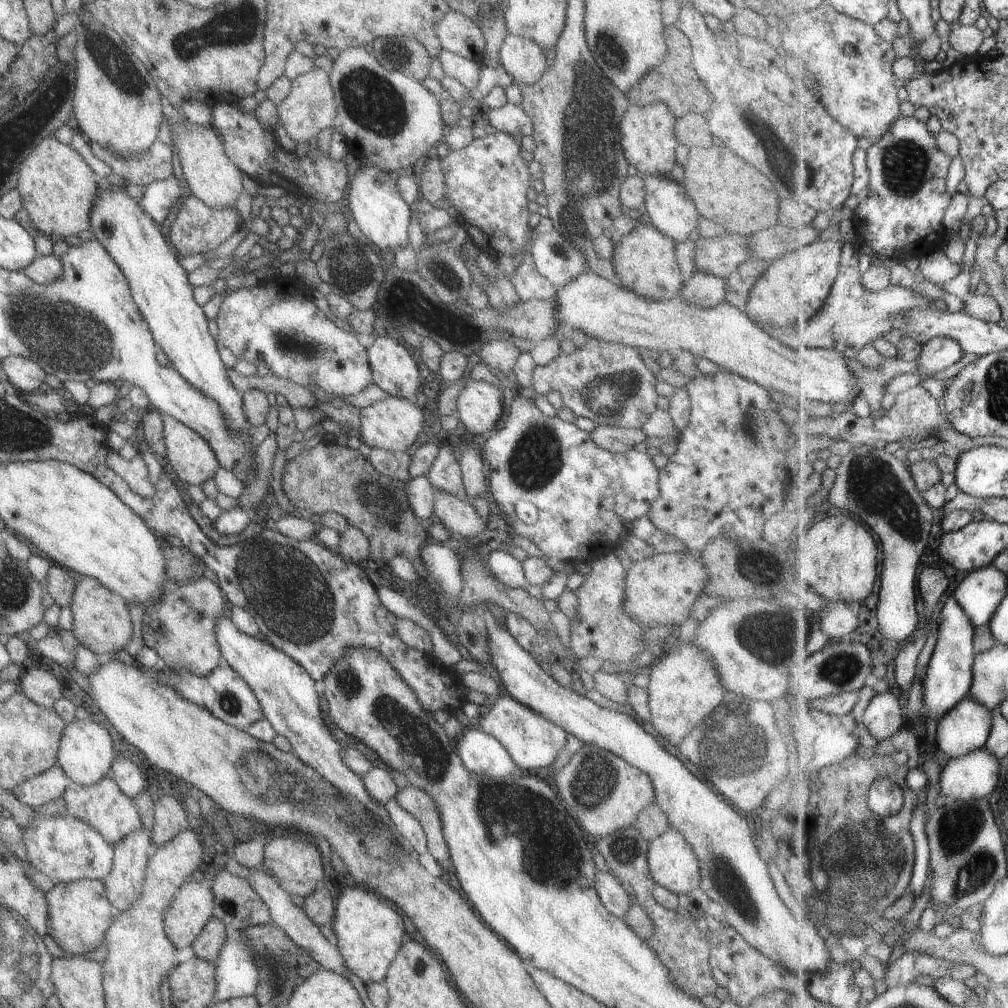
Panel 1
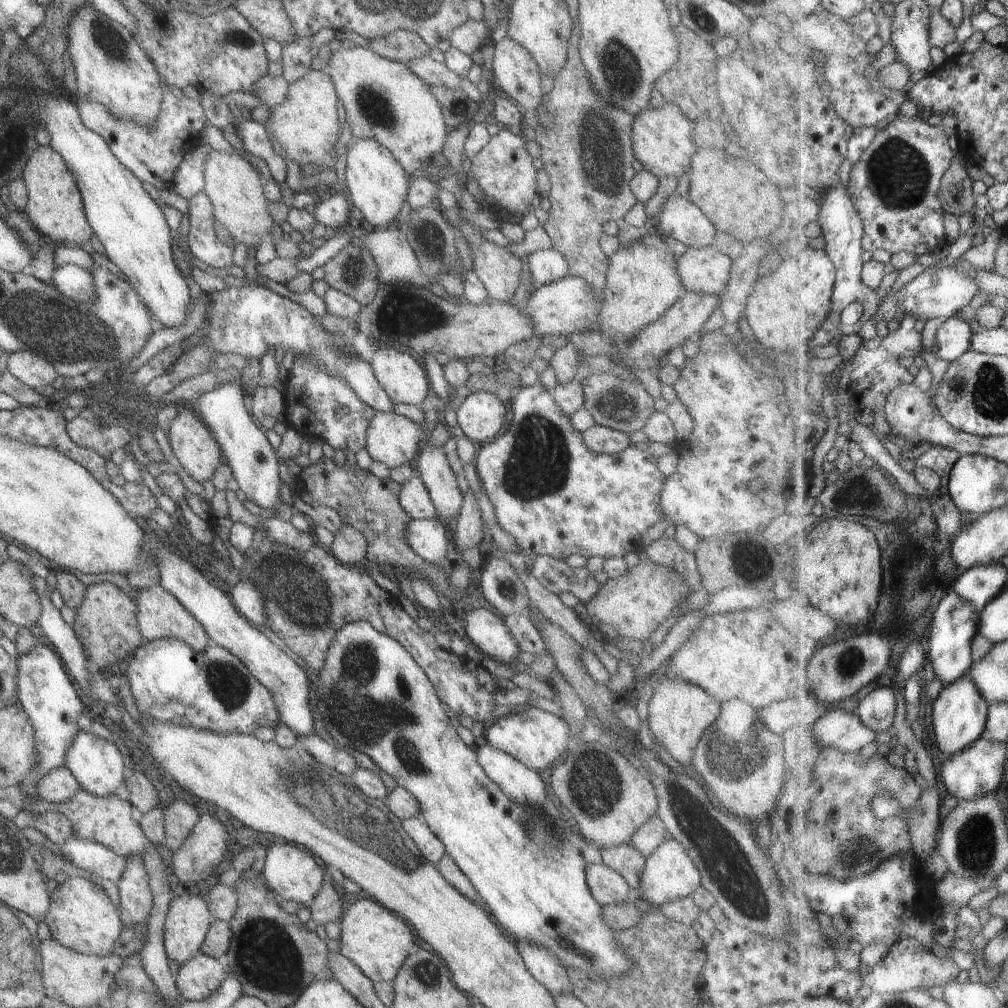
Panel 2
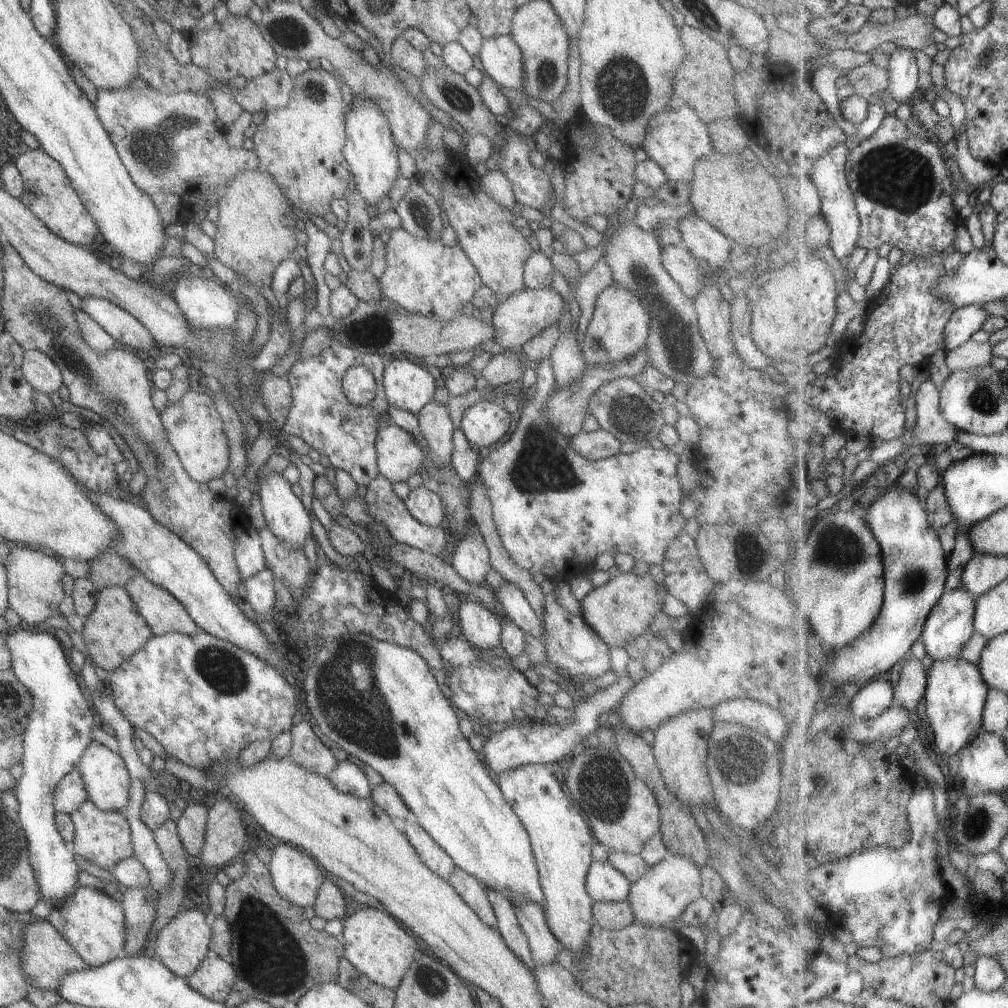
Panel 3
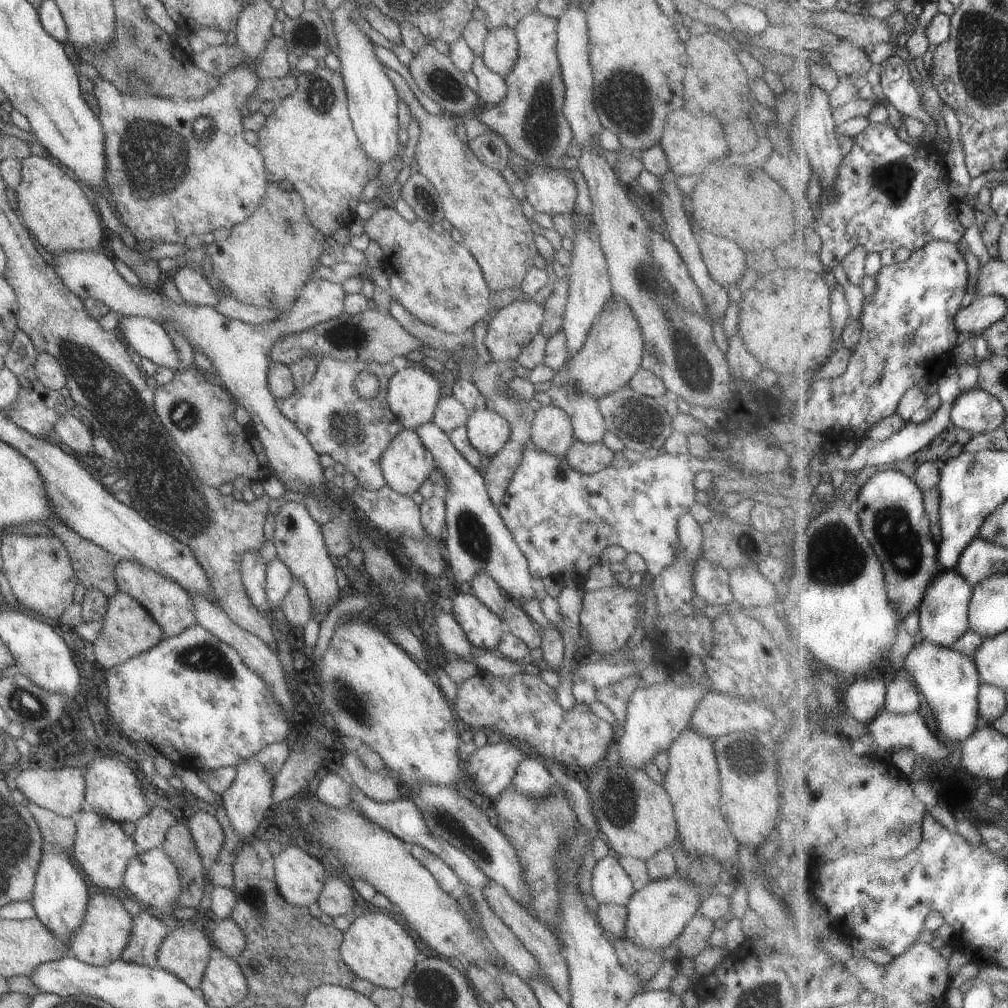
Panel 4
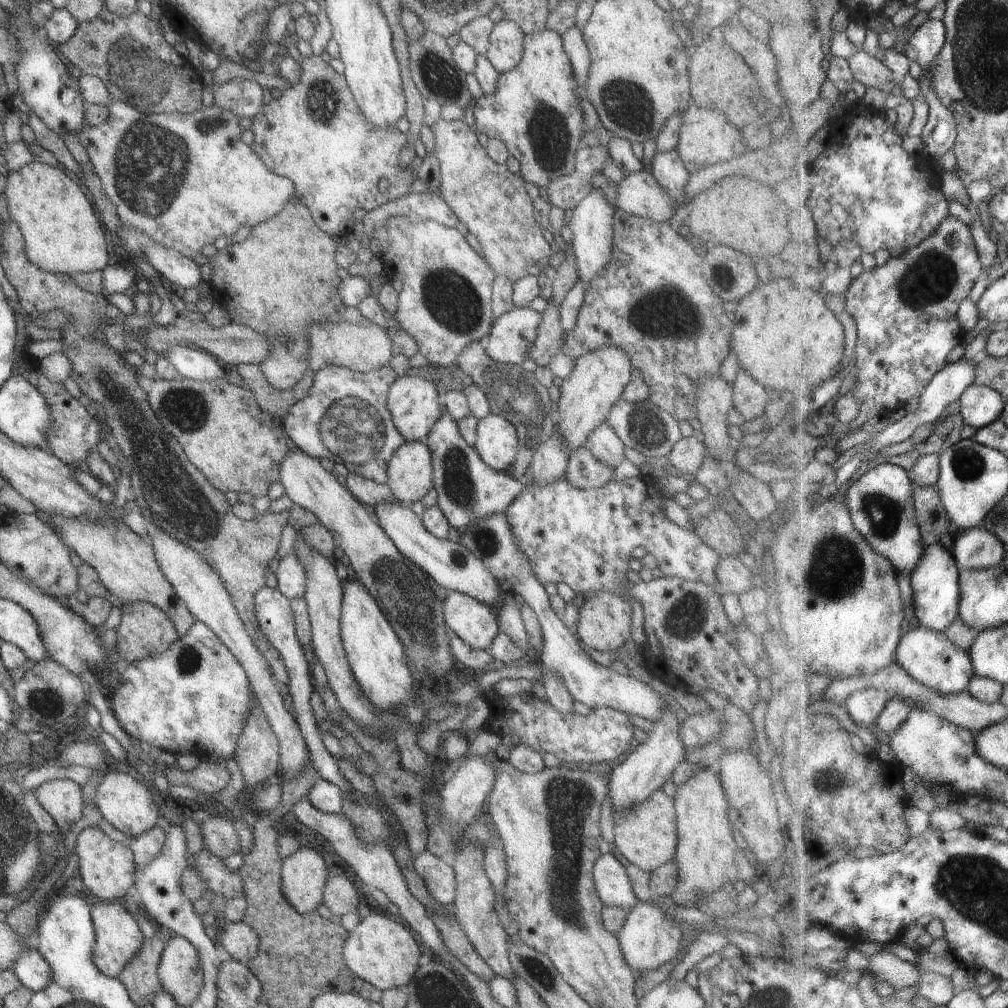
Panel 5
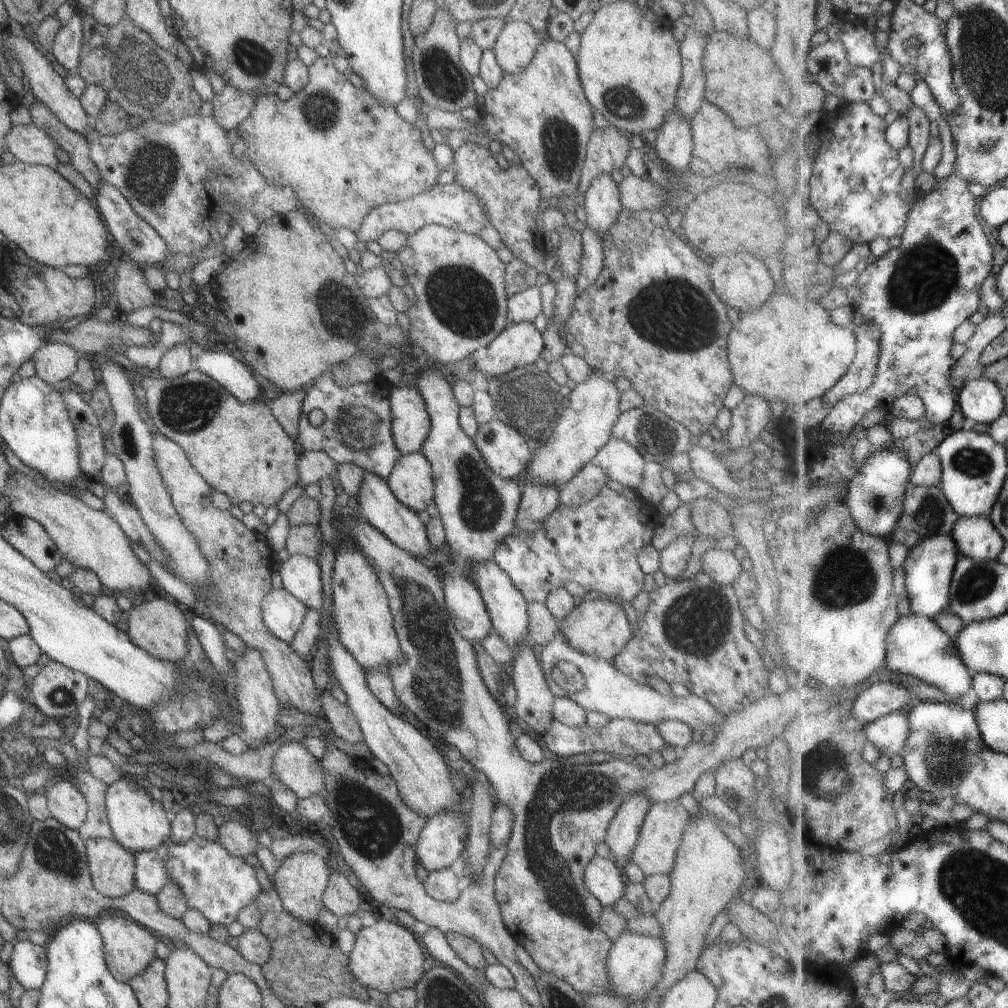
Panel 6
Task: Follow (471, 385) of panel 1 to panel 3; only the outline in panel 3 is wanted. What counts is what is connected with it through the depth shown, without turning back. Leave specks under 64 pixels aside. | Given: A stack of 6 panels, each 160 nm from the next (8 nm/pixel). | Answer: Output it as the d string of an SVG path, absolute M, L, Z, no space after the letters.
M477 401L462 412L458 427L470 445L486 451L507 434L509 414L501 403Z

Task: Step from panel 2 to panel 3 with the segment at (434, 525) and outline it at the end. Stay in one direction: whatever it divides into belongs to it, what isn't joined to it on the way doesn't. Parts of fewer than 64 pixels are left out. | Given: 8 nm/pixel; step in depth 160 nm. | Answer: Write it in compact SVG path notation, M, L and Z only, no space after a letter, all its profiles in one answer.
M377 475L367 486L362 497L370 516L390 534L395 543L406 544L421 552L438 556L446 546L448 536L444 526L430 527L417 522L407 511L403 500L395 495L391 483L381 475Z

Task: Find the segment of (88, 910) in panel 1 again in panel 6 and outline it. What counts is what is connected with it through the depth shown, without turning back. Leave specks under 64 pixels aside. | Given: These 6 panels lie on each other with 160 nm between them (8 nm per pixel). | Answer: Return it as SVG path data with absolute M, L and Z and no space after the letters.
M104 912L99 914L94 924L103 941L106 967L115 980L126 983L134 976L140 975L156 958L154 946L157 939L150 930L146 930L127 916Z

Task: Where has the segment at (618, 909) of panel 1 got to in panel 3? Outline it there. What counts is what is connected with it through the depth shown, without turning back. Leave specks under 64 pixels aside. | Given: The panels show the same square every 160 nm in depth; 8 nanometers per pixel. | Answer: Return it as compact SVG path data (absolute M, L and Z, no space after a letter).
M591 861L584 887L592 901L622 901L626 900L630 882L607 861Z

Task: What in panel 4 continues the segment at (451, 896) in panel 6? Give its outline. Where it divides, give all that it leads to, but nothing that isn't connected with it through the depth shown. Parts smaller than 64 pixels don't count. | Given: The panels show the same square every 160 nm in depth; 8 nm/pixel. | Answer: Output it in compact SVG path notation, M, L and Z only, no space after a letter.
M417 845L408 846L411 856L427 869L437 886L447 894L459 884L455 873L438 856L432 855L426 848Z

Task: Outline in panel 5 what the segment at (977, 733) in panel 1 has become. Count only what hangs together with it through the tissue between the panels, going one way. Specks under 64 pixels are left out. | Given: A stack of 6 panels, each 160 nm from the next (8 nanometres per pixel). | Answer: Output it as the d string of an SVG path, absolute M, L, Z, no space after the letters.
M919 624L909 629L901 637L896 652L896 661L925 686L944 693L960 693L968 690L971 679L975 676L972 657L958 644L955 644L944 632Z

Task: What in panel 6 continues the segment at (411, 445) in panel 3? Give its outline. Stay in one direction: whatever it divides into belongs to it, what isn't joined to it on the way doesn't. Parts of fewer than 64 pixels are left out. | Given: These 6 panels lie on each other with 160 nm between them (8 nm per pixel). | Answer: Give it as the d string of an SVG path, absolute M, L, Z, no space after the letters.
M420 452L399 455L386 481L393 496L414 513L425 510L434 497L430 464Z

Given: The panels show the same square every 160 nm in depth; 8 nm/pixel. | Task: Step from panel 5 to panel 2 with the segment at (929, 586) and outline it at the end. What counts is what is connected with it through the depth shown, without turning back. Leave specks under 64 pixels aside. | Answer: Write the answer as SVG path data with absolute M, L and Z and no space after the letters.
M950 590L941 599L935 612L931 615L931 635L929 638L928 660L934 669L934 675L942 686L957 684L967 676L974 664L973 640L979 633L980 611L957 592Z

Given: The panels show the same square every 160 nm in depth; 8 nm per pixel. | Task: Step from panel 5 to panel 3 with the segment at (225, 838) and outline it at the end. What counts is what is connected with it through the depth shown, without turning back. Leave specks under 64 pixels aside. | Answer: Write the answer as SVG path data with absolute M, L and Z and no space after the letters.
M189 803L174 820L183 852L198 856L204 846L204 828L208 808L199 803Z

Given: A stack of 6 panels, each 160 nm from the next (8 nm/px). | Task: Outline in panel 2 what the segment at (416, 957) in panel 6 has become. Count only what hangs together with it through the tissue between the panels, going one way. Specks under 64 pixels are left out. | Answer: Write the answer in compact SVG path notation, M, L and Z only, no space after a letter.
M361 895L341 914L336 923L340 929L339 938L337 939L339 953L372 982L391 982L399 966L401 966L401 962L417 949L413 944L413 934L409 932L409 927L403 919L380 906L377 901L373 902L372 900L361 898Z

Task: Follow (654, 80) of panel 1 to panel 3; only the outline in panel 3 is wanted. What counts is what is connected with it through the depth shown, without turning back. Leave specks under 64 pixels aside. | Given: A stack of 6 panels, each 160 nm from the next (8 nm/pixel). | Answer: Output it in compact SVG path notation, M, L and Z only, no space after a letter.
M689 25L681 26L678 34L683 42L689 44L689 50L685 48L685 58L673 76L673 96L687 104L691 110L695 110L703 122L733 116L735 100L731 80L734 70L727 60L726 48L709 38L707 33Z

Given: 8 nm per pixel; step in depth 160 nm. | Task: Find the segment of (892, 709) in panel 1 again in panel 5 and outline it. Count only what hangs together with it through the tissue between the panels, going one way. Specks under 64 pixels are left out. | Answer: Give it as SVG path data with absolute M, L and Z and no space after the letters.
M865 689L852 694L846 706L853 722L871 729L891 699L892 695L883 689Z

